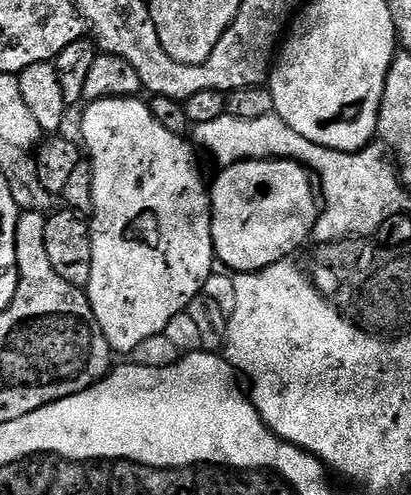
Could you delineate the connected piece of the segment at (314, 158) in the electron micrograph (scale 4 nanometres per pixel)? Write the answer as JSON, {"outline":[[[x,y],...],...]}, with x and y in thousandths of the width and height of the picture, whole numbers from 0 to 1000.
{"outline":[[[545,226],[528,242],[474,255],[467,265],[462,285],[487,305],[494,301],[526,327],[526,337],[613,323],[696,323],[754,345],[781,386],[781,430],[762,459],[769,491],[820,489],[847,477],[903,477],[937,453],[932,432],[942,432],[942,424],[932,424],[932,416],[951,416],[951,354],[961,337],[929,293],[905,291],[861,311],[793,303],[742,283],[742,275],[718,271],[667,226],[635,234],[635,242],[586,242]]]}

